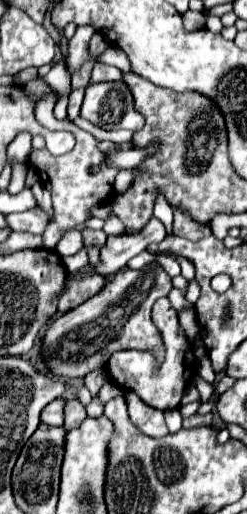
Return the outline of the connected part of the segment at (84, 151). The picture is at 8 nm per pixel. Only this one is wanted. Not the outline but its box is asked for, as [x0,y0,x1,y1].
[28,93,118,249]

